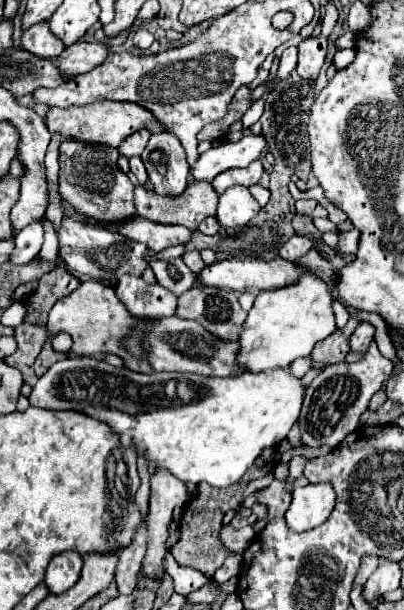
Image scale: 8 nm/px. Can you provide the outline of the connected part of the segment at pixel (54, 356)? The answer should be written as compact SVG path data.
M48 338L46 342L44 342L44 346L42 346L42 352L40 352L40 356L36 358L36 364L34 364L34 370L36 370L36 376L42 376L56 360L62 360L62 358L66 358L68 354L62 354L62 352L56 352L54 348L52 348L52 340Z

